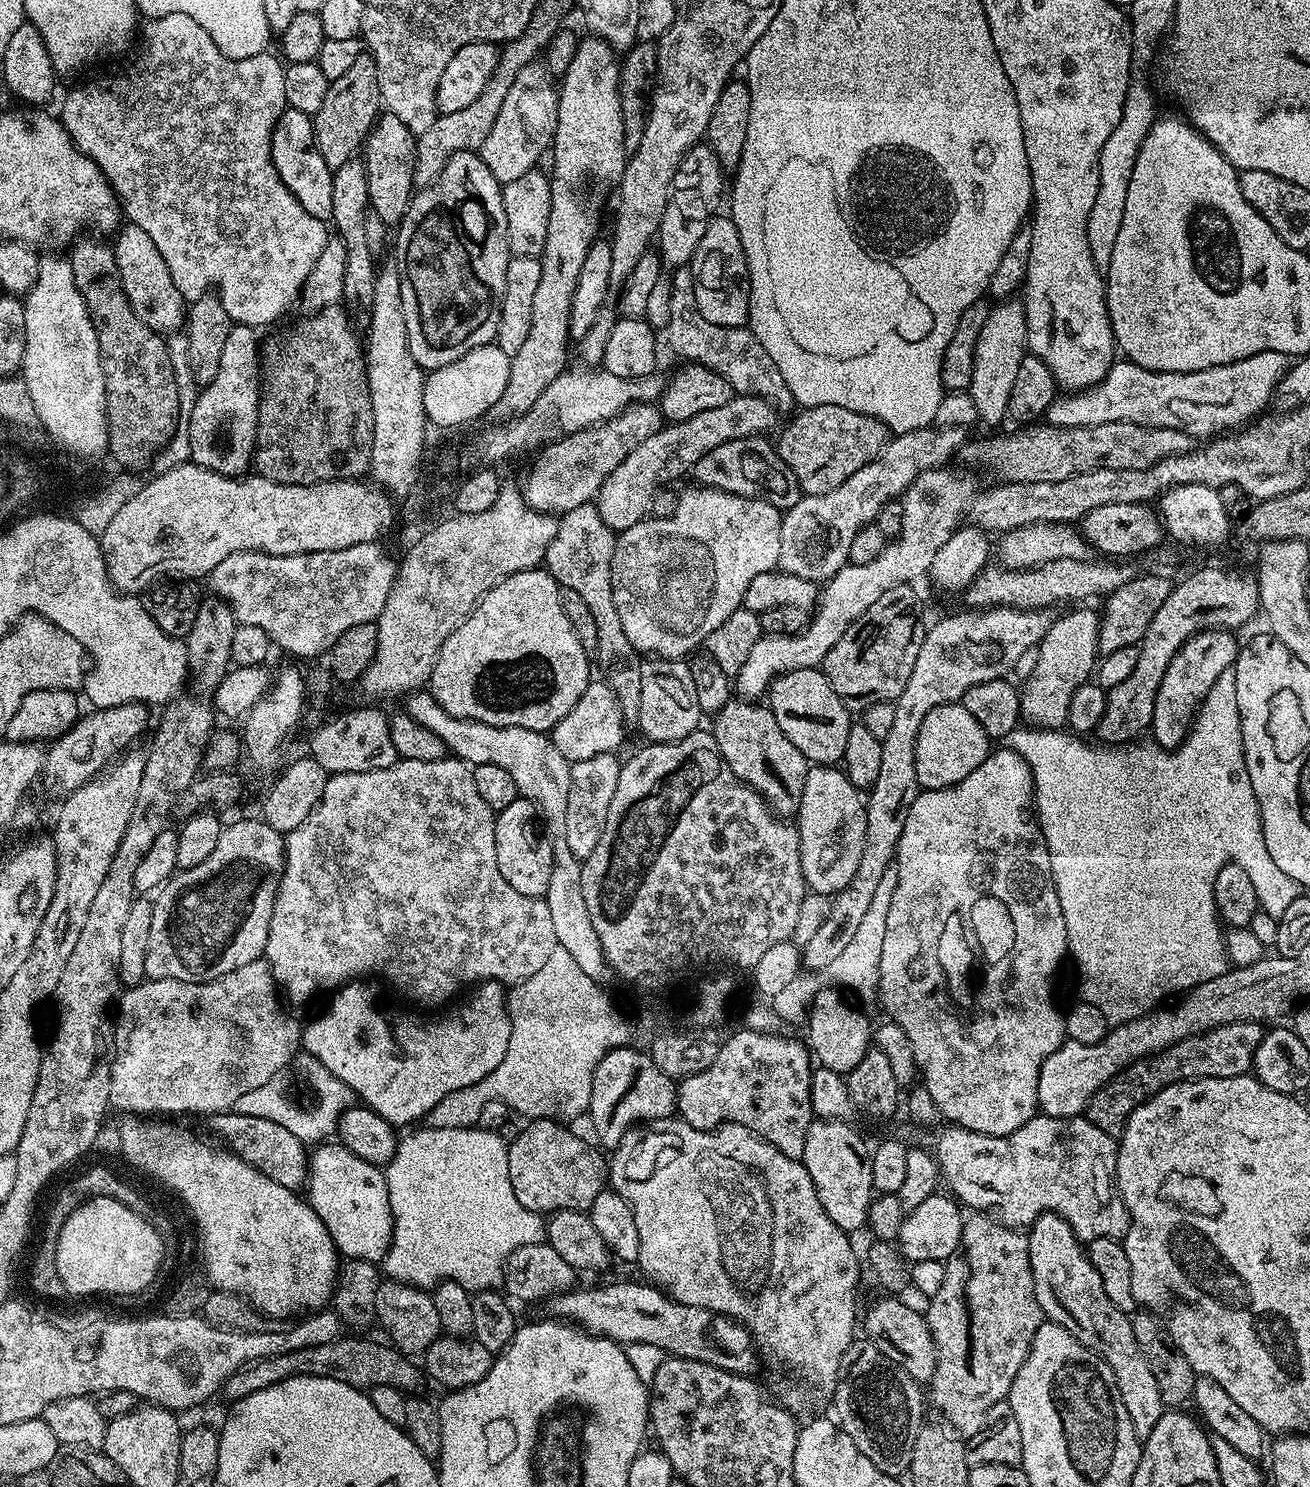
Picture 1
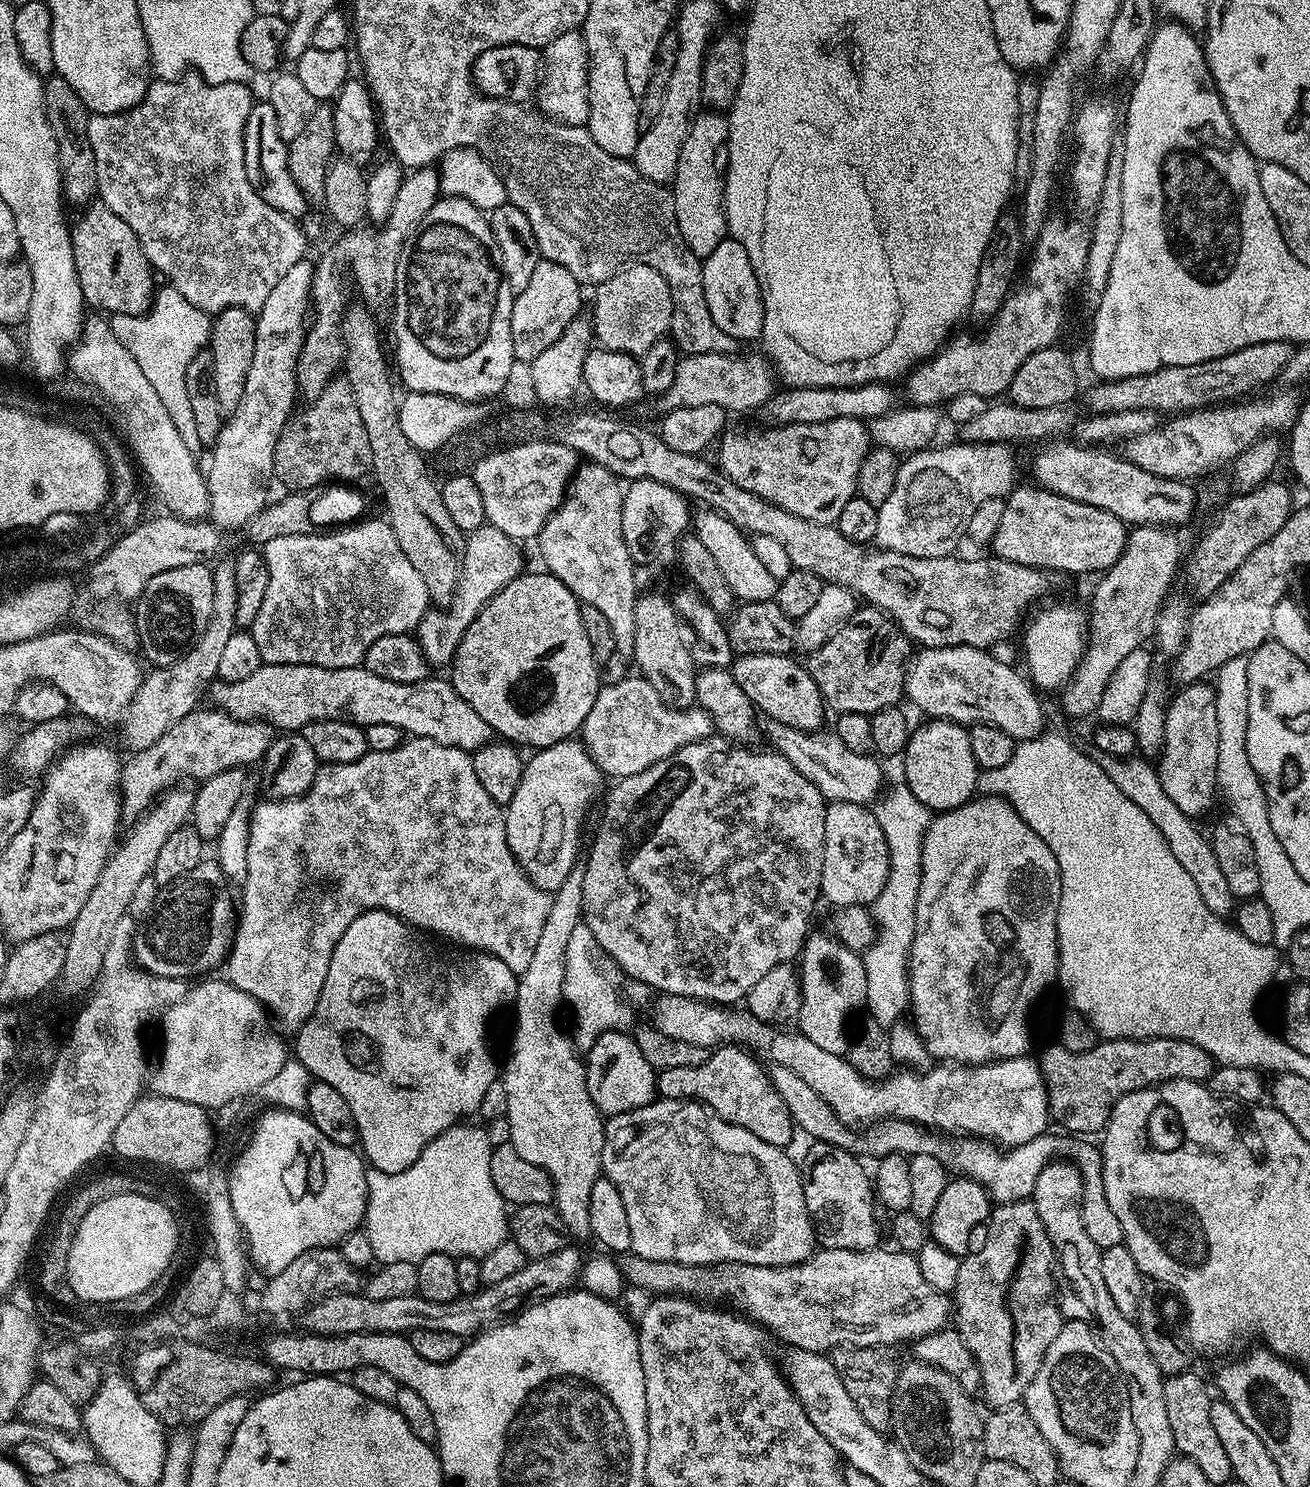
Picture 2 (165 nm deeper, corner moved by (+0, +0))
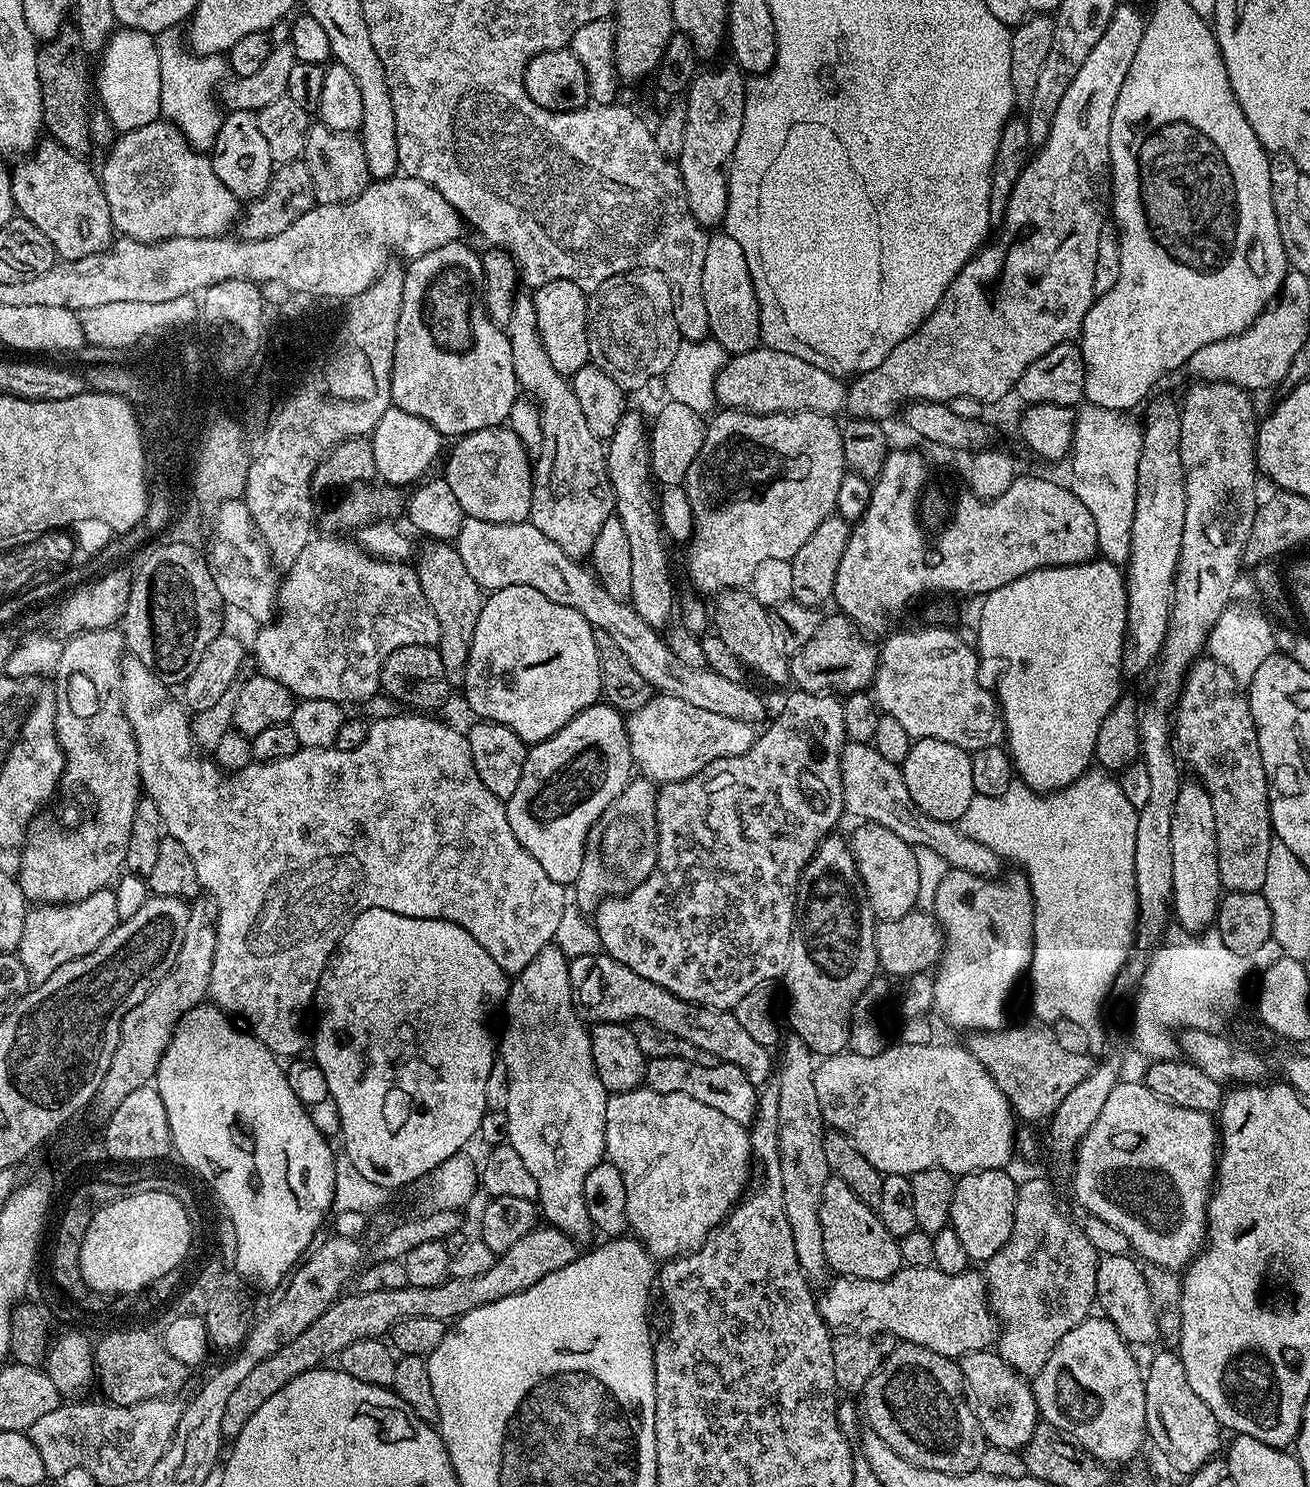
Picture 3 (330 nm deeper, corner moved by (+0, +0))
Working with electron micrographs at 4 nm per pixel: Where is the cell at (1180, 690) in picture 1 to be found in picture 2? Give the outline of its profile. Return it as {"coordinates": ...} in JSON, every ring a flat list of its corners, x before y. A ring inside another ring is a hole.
{"coordinates":[[1197,682,1189,684,1179,689,1180,693,1173,695,1168,701,1168,709,1166,710,1166,726,1164,727,1164,746,1158,757,1158,771,1160,773,1160,781,1162,782,1162,790,1166,790,1170,802,1174,802,1174,806,1178,806,1178,810,1182,814,1191,818,1198,818,1212,804,1212,799,1217,799,1218,785,1216,782,1216,771,1218,770,1218,710,1216,709,1216,689,1211,683]]}

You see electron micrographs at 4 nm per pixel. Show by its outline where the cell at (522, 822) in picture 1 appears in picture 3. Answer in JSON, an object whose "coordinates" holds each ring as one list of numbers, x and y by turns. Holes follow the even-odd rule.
{"coordinates":[[607,702,591,704,586,710,582,710,577,714,570,723,562,726,562,730,558,730,558,734,546,738,541,744,534,744,529,747,528,757,522,766,522,779,518,782,518,790,514,790,512,797,506,801,510,830,514,830,514,838,518,838,518,842,532,855,534,862,538,862,538,866,542,866,542,870,546,870,546,874,550,874,550,878,554,882,565,886,575,885,578,878,578,870,582,870,584,843,594,826,594,822,598,822,598,818,606,810,606,806,610,806,610,802,614,802,614,798,618,798,618,794,622,794,622,790,628,784,628,781,633,779,633,776,634,765,632,763,632,751,630,750,630,742,628,741,628,725,625,717,618,709,613,708]]}

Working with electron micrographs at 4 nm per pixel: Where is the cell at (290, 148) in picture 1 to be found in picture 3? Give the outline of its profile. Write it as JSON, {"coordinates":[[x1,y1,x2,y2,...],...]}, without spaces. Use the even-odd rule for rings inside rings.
{"coordinates":[[229,111,221,119,220,129,210,149,214,174,222,178,222,186,236,195,241,202,251,202,264,193,274,171,274,161,262,130,258,130,256,113]]}

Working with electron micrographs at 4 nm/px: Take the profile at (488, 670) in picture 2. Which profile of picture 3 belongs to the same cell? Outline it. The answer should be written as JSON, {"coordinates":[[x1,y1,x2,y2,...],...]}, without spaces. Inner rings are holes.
{"coordinates":[[506,586,495,589,485,599,482,614,478,614,478,626,474,626,474,642,470,642,470,658,466,662,462,691,464,691,464,700,468,703,469,710,474,714,473,717,492,720,496,724,514,730,514,734,518,734,518,738,522,738,529,746,541,744,546,738,558,734,558,730,562,730,562,726,570,723,582,710,586,710,591,704,601,699,600,667,598,666,598,650,594,642,594,629,581,612,570,610,570,606,562,606,558,602,550,602,546,594,538,594,538,590,530,586]]}

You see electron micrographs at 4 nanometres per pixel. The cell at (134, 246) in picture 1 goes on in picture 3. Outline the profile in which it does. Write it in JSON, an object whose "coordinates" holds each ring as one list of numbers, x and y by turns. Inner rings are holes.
{"coordinates":[[44,138,30,154,25,155,21,160,24,161,17,168,15,165,11,169,16,211,23,219,38,226,38,230,42,230,46,238,50,238,60,260,86,258,90,253,103,252,111,245,114,239,114,229,104,186,100,182,97,169,95,167,92,169,84,161,87,159,83,155,66,150,54,139]]}

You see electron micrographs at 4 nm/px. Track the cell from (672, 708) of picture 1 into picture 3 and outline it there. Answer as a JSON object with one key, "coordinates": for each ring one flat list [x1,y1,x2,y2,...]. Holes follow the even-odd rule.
{"coordinates":[[625,411,622,422,618,422,618,430,606,442,608,458,608,481,612,487,614,514,622,522,622,530,626,530,626,542,630,542,630,594,632,609,651,628,663,629,674,616,674,596,672,600,672,574,668,570,668,554,664,550,666,537,660,526,660,509,658,507,657,489,652,489,652,450,650,447,650,428,644,424,644,416,640,412]]}

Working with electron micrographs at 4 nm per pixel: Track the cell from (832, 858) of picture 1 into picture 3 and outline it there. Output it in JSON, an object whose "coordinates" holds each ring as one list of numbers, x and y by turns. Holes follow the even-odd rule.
{"coordinates":[[864,822,856,827,860,828,854,829,852,836,850,835,852,857,858,866,860,881,864,884,864,893,868,895,868,901,877,921,893,920,910,914,917,907,916,899,919,898,920,887,922,887,922,881,918,874,916,849,912,845,902,842,902,838,898,838,898,834,894,834,894,830,886,830,886,826]]}

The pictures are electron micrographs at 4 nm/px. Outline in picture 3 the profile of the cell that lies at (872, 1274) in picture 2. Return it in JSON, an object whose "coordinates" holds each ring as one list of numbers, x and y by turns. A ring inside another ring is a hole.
{"coordinates":[[934,1266,901,1267,885,1280,836,1278,824,1290,818,1303,822,1318,832,1330,859,1330,868,1334,873,1324,897,1336,897,1341,917,1344,953,1358,991,1349,998,1340,998,1321,988,1298,988,1286,985,1277,975,1270,942,1274]]}

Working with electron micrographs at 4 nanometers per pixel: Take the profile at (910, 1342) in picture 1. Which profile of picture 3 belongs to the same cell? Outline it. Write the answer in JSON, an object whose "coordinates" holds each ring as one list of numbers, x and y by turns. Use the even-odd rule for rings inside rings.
{"coordinates":[[996,1350,971,1352,959,1357,958,1363,985,1441,993,1448,1005,1448,1011,1452,1024,1449,1038,1423,1036,1396,1031,1383,1014,1371]]}

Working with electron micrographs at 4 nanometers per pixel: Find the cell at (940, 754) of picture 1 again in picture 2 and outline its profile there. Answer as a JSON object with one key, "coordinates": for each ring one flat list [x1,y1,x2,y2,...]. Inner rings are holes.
{"coordinates":[[929,719,921,728,913,727,903,750,903,783,933,813,949,812,973,799,978,792,978,769,970,750,968,728,953,720]]}

